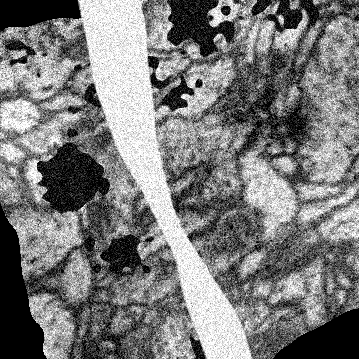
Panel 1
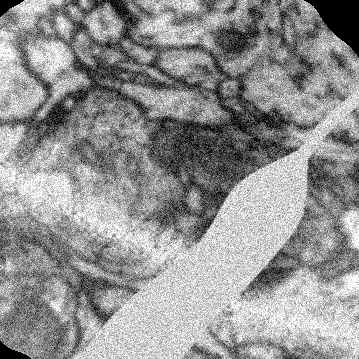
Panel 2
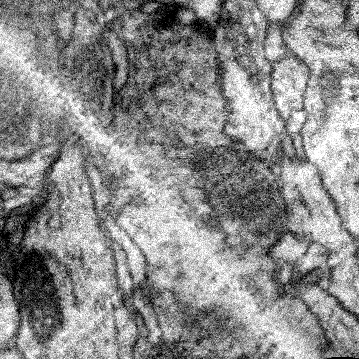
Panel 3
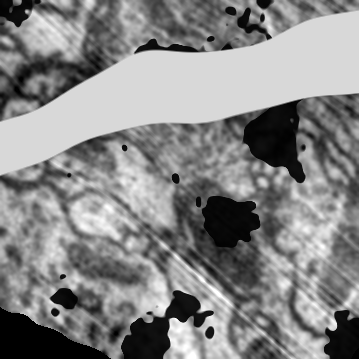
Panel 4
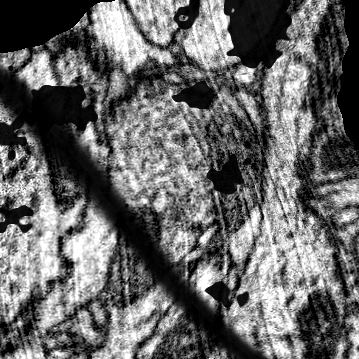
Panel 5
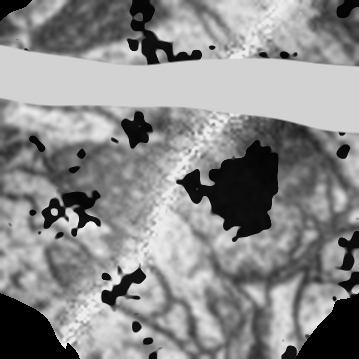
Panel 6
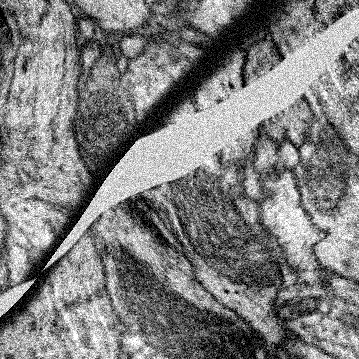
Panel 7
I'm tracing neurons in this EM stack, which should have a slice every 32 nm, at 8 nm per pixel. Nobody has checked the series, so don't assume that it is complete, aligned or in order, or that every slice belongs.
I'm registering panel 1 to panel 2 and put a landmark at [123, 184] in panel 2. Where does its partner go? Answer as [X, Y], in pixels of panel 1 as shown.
[213, 167]

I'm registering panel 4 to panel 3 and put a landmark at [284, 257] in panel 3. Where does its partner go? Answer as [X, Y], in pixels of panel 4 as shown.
[256, 312]

